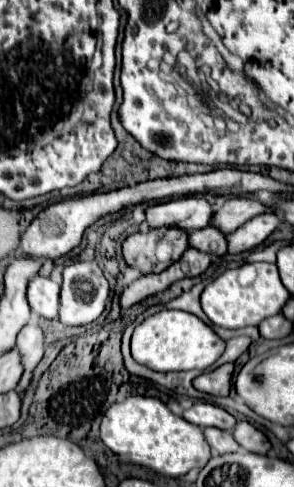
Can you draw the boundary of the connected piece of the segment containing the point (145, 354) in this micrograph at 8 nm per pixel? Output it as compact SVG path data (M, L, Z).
M161 310L145 318L135 328L131 338L131 354L135 362L159 372L207 370L217 362L223 350L225 350L225 342L213 332L213 328L209 328L197 316L179 310Z

